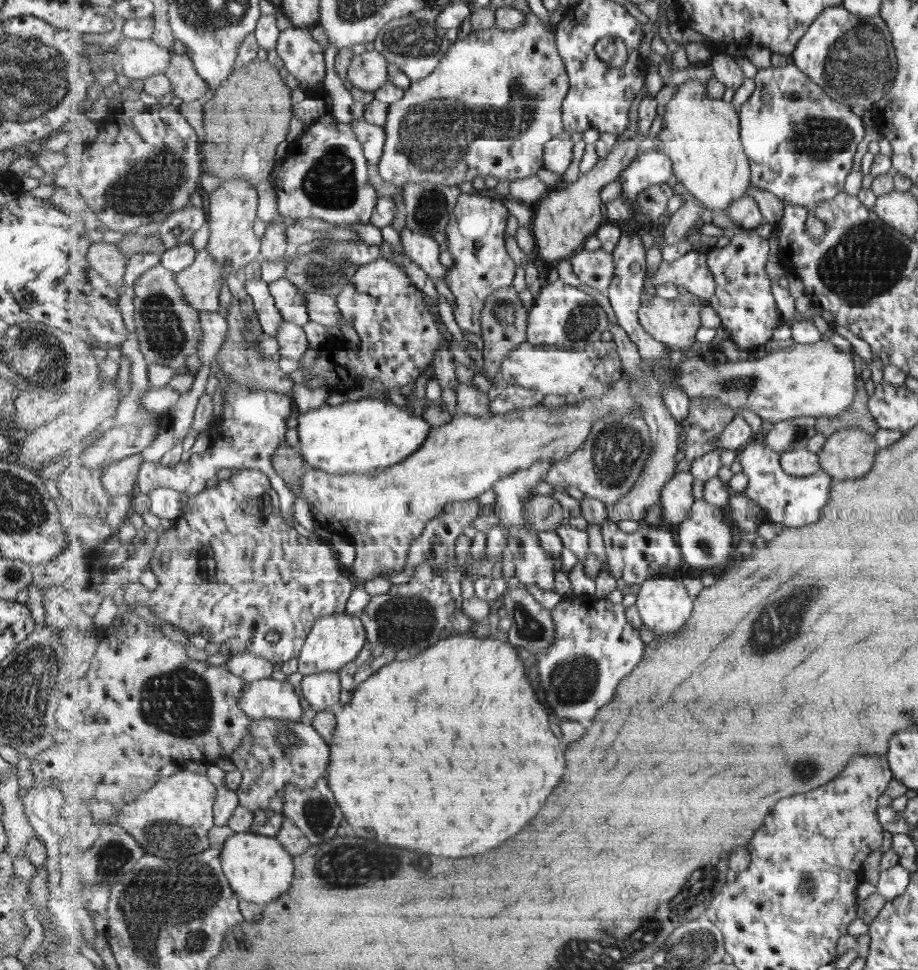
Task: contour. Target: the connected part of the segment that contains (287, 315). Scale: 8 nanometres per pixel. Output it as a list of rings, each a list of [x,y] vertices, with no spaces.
[[[285,276],[269,282],[269,292],[274,296],[277,309],[285,321],[303,327],[312,320],[307,296]]]

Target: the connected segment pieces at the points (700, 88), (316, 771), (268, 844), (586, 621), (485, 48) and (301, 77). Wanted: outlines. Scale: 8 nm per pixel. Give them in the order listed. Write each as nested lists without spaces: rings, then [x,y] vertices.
[[[689,79],[676,88],[671,100],[666,105],[666,113],[662,120],[660,130],[659,150],[672,158],[675,176],[688,190],[690,197],[699,199],[707,209],[724,210],[737,199],[744,197],[752,184],[752,161],[748,153],[744,151],[744,143],[741,136],[740,112],[733,108],[728,98],[713,100],[709,96],[707,84],[697,79]]]
[[[252,719],[248,737],[240,747],[233,751],[231,761],[242,773],[242,783],[238,788],[240,804],[255,813],[257,810],[270,809],[277,813],[284,813],[285,798],[284,792],[289,785],[297,785],[305,791],[312,790],[317,781],[328,774],[328,766],[331,762],[332,753],[328,741],[321,736],[321,733],[310,724],[298,723],[290,720],[275,719]]]
[[[237,832],[229,836],[221,853],[222,867],[229,884],[241,899],[266,906],[283,896],[292,886],[296,864],[291,853],[277,837],[251,832]]]
[[[591,594],[569,596],[555,605],[551,611],[556,626],[554,643],[551,643],[544,653],[536,655],[536,670],[546,694],[545,700],[551,710],[557,712],[557,716],[561,718],[577,722],[593,720],[599,708],[603,708],[614,698],[620,682],[643,660],[646,644],[643,644],[639,630],[629,622],[627,608],[621,603]]]
[[[533,13],[526,15],[526,23],[516,29],[501,29],[499,27],[472,31],[466,39],[456,39],[441,59],[439,66],[425,78],[412,81],[412,85],[405,91],[404,97],[395,104],[389,105],[389,114],[385,123],[386,143],[384,153],[378,164],[380,176],[395,186],[404,187],[409,183],[419,183],[422,179],[445,186],[458,186],[466,180],[472,181],[476,176],[495,176],[498,180],[519,180],[533,176],[544,168],[545,145],[561,134],[564,128],[562,107],[570,91],[570,78],[565,61],[556,43],[555,28],[547,28],[545,22]]]
[[[291,26],[280,32],[278,56],[287,69],[300,82],[307,96],[327,96],[324,85],[327,74],[325,54],[321,44],[313,38],[310,28]]]

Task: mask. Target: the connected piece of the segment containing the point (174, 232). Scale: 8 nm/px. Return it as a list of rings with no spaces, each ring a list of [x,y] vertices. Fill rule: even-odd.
[[[189,205],[178,210],[159,226],[160,239],[166,249],[190,243],[195,232],[209,220],[205,220],[206,208]]]

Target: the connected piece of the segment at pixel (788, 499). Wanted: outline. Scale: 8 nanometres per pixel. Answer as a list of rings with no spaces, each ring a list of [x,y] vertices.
[[[743,409],[742,412],[746,421],[754,428],[754,440],[743,448],[742,454],[739,455],[742,473],[748,477],[744,494],[768,512],[769,521],[779,522],[785,529],[799,528],[821,520],[835,480],[825,471],[811,476],[793,476],[785,472],[780,461],[781,454],[765,445],[765,436],[761,431],[763,419],[751,409]]]

